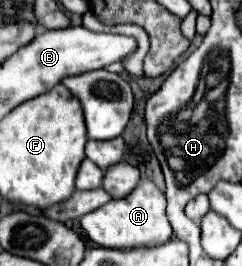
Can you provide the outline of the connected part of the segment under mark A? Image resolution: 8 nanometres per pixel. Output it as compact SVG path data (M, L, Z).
M142 178L138 186L120 200L110 200L102 208L82 216L80 224L88 238L104 248L118 248L118 250L130 250L130 248L152 248L168 242L172 238L172 226L164 214L166 210L166 198L164 192L152 184L150 180Z

